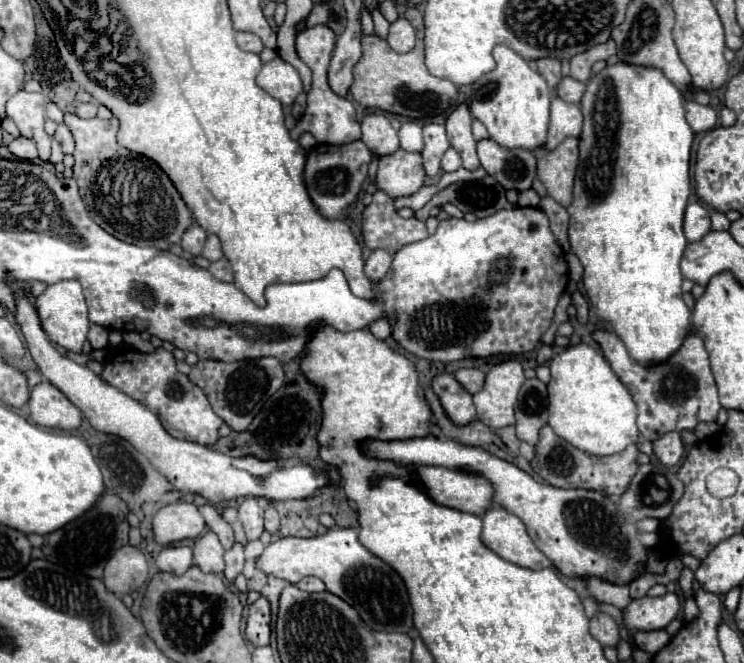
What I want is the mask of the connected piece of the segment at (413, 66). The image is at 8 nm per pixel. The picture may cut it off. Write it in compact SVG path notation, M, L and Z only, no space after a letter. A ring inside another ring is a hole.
M414 6L406 8L406 20L416 28L416 48L398 54L394 52L386 40L380 40L378 36L364 36L362 38L362 58L358 66L354 68L354 84L350 88L352 98L364 106L364 108L380 108L392 114L408 116L408 118L434 118L440 112L446 112L458 96L456 84L450 80L436 78L428 72L424 64L424 20L422 12Z

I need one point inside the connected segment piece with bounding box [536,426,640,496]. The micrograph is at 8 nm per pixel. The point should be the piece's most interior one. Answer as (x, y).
(559, 463)

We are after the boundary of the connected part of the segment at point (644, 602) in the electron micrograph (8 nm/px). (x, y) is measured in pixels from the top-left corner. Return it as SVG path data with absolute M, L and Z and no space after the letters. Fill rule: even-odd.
M666 594L662 598L644 596L640 600L632 600L624 610L624 628L628 632L638 630L662 630L666 628L680 612L680 600L676 594Z

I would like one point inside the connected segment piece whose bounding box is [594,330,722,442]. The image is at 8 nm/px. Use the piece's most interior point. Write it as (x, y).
(674, 396)

